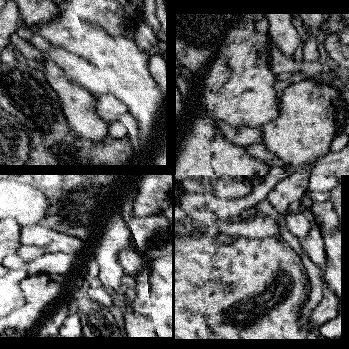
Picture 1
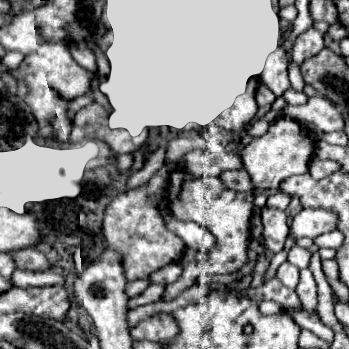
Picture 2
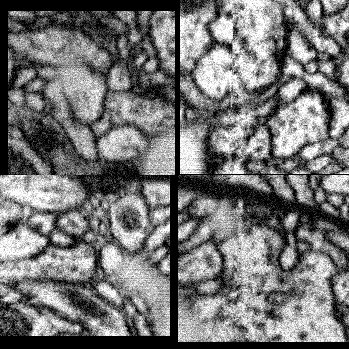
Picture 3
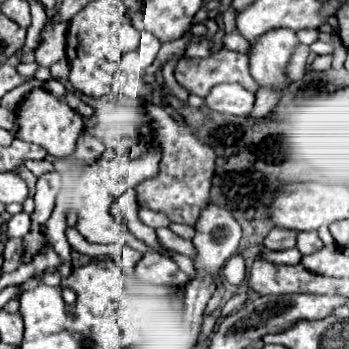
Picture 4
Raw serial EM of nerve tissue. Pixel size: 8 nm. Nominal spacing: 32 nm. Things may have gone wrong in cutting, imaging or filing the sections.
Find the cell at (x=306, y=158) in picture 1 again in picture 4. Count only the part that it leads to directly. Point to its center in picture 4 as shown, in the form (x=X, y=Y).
(x=42, y=119)

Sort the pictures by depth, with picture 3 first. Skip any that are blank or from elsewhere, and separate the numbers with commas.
3, 4, 2, 1

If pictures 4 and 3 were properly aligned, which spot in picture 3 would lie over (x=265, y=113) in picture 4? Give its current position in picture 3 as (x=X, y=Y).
(x=84, y=157)

